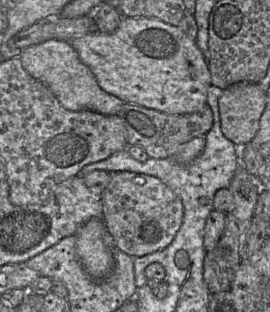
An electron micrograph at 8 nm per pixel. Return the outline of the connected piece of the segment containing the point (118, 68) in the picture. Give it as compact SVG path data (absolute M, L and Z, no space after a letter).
M123 17L113 33L96 31L73 39L71 44L81 61L92 71L101 89L118 97L124 103L171 115L192 114L207 104L207 90L211 86L208 62L196 41L178 27L156 18Z

